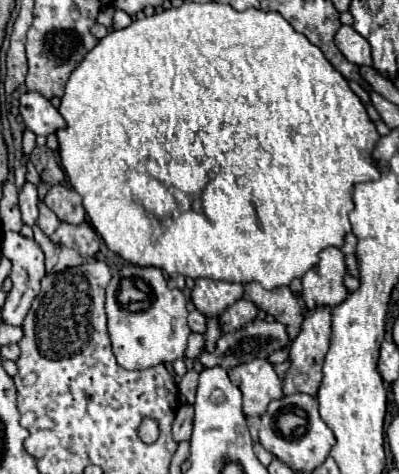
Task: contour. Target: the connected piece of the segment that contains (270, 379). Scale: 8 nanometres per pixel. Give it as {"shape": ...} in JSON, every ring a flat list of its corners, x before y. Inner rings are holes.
{"shape":[[254,359,234,367,230,379,242,391,246,417,262,417,270,401,284,397,282,381,266,359]]}

